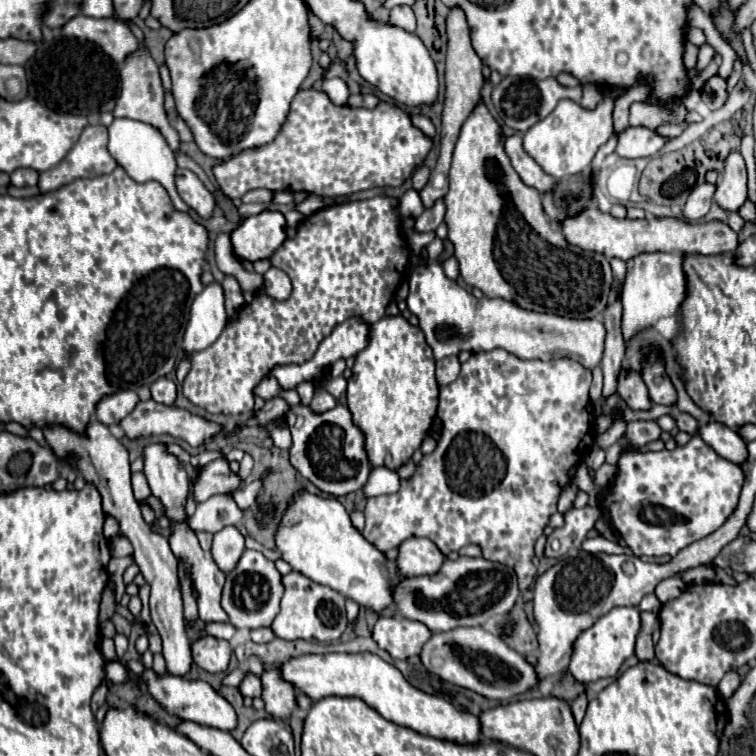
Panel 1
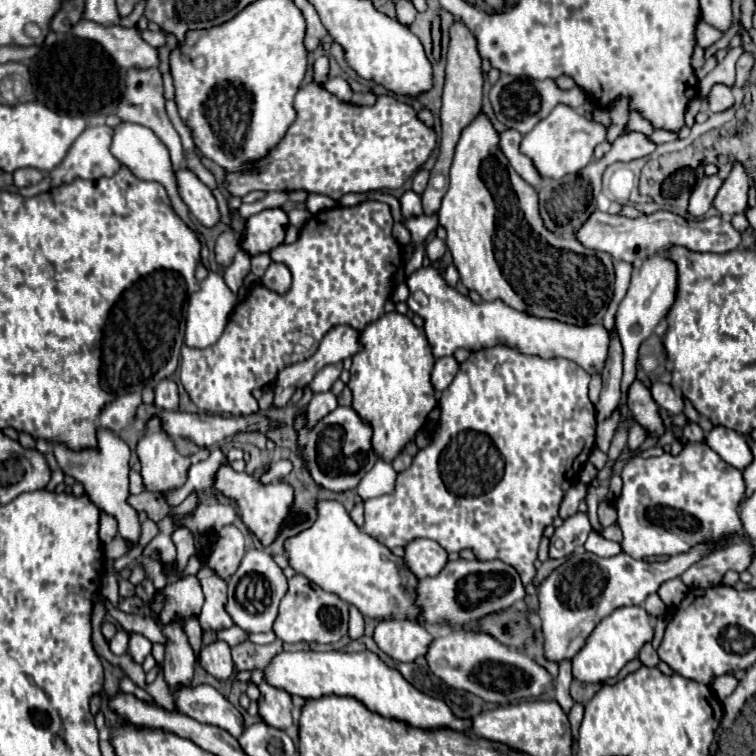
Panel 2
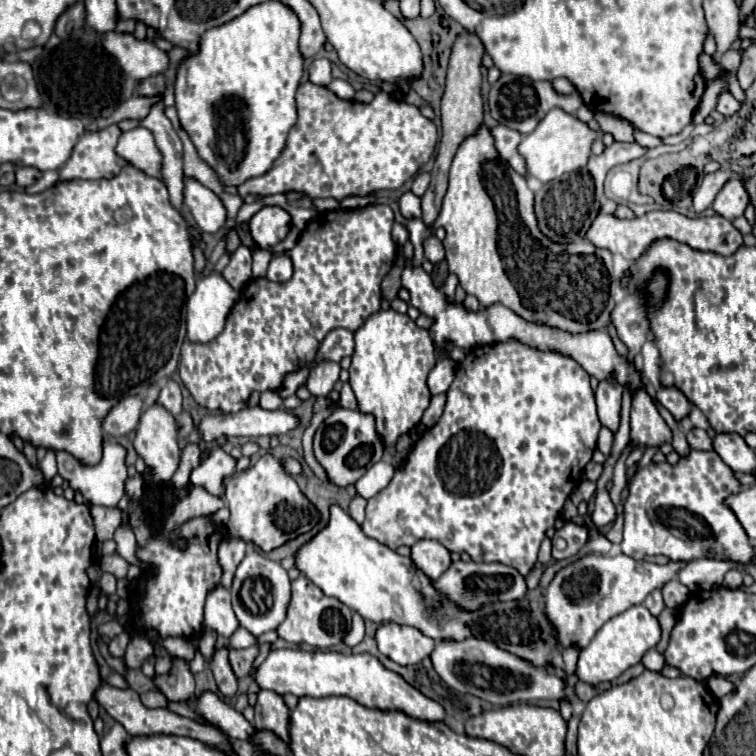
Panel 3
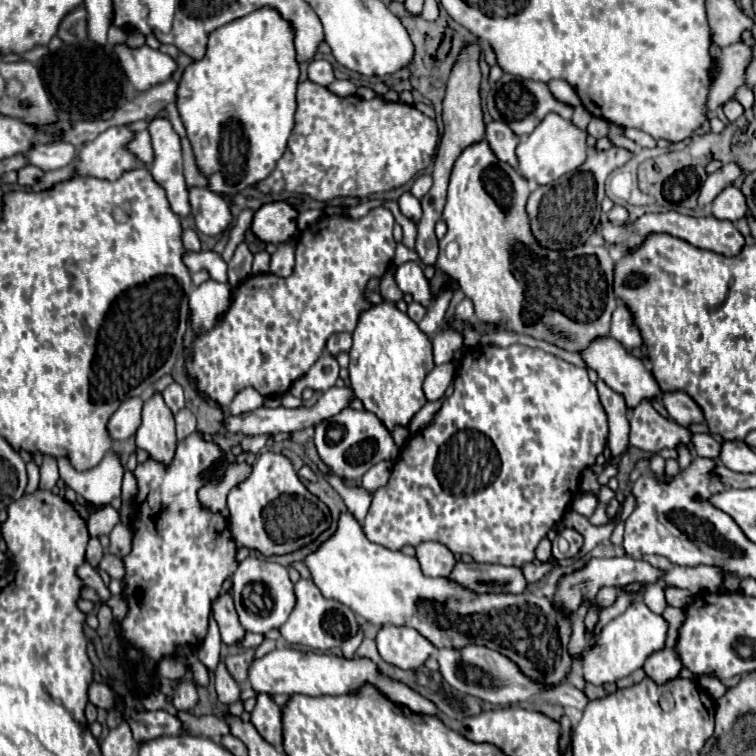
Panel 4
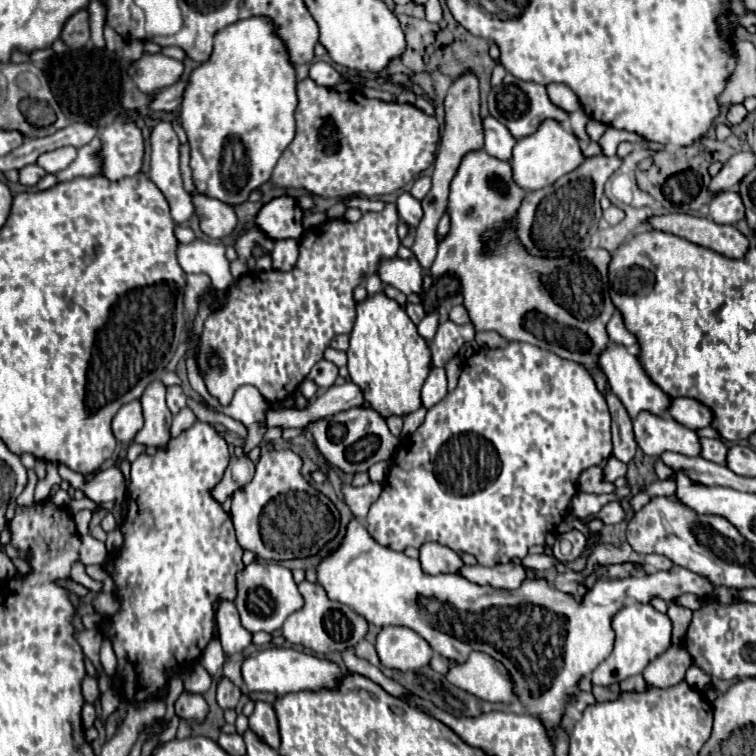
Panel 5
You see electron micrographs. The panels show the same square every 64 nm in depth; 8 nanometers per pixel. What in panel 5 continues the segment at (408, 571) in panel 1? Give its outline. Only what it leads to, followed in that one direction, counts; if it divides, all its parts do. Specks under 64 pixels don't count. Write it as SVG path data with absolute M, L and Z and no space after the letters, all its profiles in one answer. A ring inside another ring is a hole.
M428 542L420 548L420 564L426 574L458 572L464 566L462 558L454 550L440 546L436 542Z

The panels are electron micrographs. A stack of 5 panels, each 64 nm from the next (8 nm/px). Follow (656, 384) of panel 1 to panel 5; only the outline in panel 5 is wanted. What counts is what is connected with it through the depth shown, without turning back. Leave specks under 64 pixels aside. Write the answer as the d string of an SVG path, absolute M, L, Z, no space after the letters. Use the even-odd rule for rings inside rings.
M674 398L668 412L676 422L690 430L700 430L712 424L712 410L692 398Z

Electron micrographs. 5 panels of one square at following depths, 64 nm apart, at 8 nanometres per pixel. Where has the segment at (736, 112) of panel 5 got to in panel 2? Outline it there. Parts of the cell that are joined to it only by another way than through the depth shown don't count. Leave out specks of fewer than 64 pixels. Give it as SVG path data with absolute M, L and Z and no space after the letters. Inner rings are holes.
M716 84L710 94L708 94L708 108L712 112L724 112L728 108L734 106L734 96L732 96L732 90L724 84Z

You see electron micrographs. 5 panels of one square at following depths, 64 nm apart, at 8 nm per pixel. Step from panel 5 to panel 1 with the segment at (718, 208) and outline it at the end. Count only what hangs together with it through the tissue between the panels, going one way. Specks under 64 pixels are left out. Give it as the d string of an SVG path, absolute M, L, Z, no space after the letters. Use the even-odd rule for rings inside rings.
M732 152L726 158L726 168L722 182L718 182L714 200L726 212L738 212L746 202L746 164L738 152Z

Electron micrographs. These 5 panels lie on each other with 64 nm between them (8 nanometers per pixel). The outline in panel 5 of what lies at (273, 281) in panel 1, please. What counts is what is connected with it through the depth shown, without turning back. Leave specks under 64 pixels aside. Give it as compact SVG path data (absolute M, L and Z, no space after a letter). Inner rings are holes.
M294 238L276 240L270 256L272 256L272 266L276 270L284 270L284 272L290 270L298 258L298 240L294 240Z

